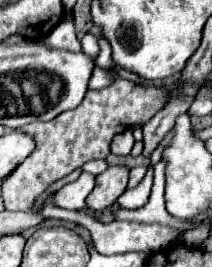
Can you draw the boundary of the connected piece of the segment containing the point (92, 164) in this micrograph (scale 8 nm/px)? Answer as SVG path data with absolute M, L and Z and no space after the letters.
M92 159L92 161L88 161L88 163L82 165L82 171L88 171L88 173L92 173L92 175L100 175L100 173L106 171L106 169L108 169L106 159Z

